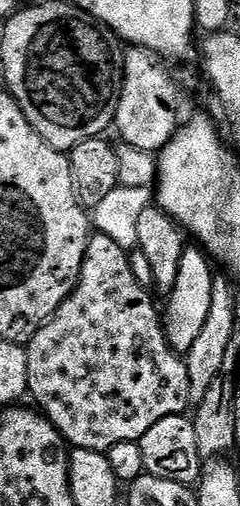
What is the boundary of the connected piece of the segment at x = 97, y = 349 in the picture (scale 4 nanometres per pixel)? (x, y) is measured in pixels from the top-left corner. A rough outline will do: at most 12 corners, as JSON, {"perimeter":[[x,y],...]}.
{"perimeter":[[95,233],[25,347],[73,449],[191,409],[128,251]]}

